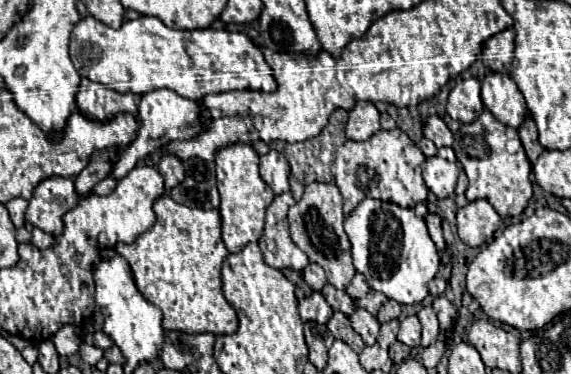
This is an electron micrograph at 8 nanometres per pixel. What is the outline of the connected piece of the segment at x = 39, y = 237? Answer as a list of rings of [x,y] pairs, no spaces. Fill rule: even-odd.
[[[33,229],[33,239],[31,239],[31,243],[33,243],[35,247],[39,247],[39,249],[49,249],[49,247],[53,247],[55,237],[43,233],[41,229]]]

